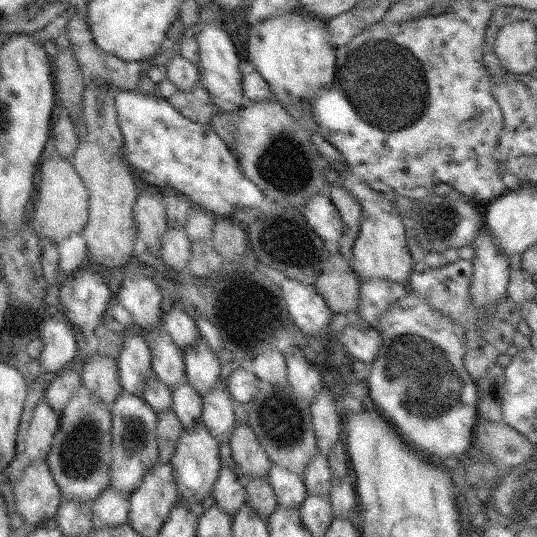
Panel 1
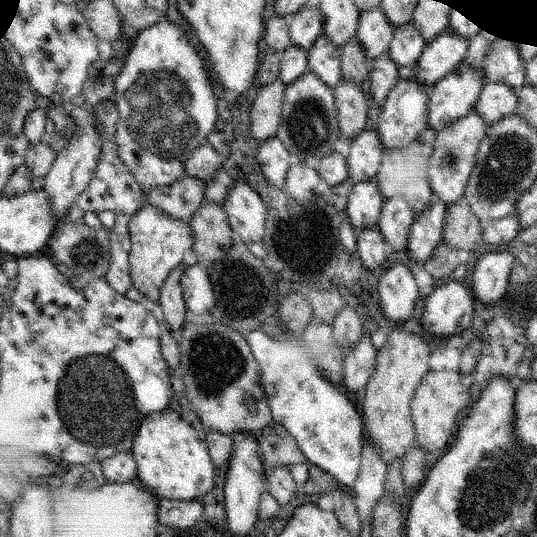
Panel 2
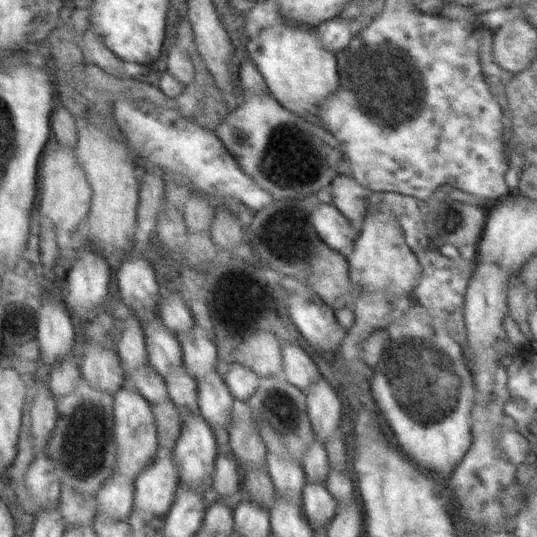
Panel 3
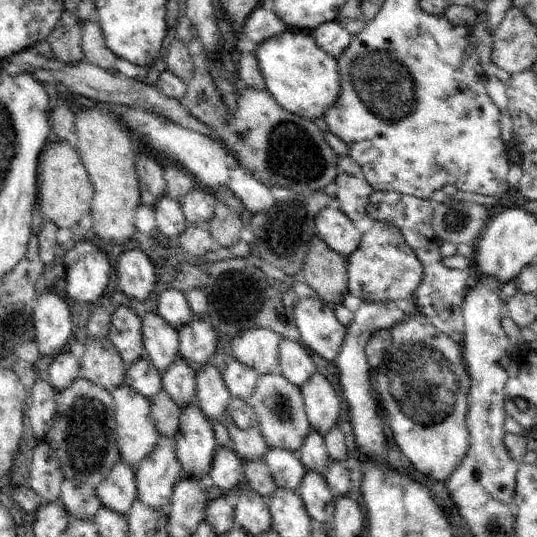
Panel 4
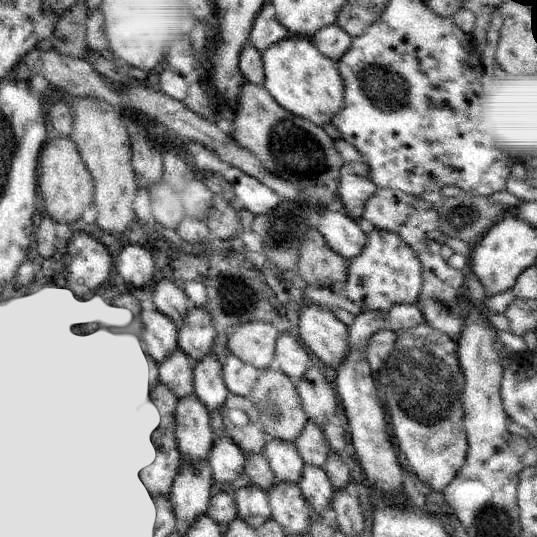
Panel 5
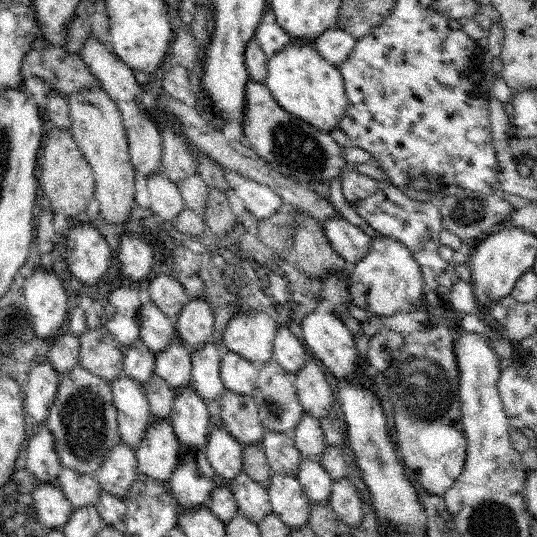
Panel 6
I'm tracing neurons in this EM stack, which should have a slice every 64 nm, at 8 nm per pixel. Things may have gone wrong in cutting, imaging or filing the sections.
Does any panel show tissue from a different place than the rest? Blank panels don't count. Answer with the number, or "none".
none

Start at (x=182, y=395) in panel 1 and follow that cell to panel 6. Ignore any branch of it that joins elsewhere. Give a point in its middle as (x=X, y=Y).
(x=174, y=366)

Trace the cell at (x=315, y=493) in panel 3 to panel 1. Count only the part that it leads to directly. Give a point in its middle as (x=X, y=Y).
(x=316, y=515)

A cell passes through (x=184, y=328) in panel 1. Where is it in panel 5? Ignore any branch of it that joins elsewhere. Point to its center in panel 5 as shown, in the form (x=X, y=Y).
(x=174, y=303)

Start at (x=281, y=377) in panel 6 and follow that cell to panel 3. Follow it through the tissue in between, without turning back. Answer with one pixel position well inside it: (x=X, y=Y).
(x=280, y=408)

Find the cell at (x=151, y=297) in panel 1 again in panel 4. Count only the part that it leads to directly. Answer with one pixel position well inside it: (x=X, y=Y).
(x=136, y=273)

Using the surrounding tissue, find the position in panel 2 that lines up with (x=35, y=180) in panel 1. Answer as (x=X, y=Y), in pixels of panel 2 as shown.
(x=457, y=432)

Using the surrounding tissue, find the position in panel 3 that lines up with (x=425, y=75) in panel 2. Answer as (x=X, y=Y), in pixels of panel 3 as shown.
(x=188, y=504)

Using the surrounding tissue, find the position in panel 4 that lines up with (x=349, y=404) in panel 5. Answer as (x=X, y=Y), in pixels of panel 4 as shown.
(x=349, y=404)

